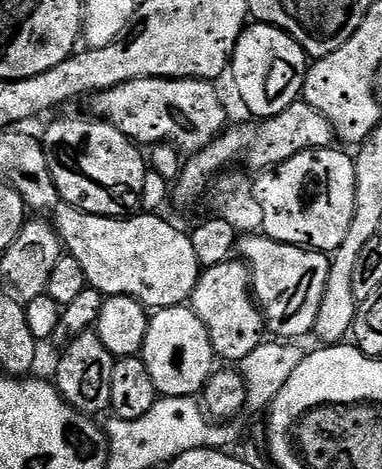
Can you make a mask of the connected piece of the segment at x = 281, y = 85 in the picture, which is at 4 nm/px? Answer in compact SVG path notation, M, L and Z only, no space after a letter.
M258 22L241 33L229 71L233 73L235 89L248 111L254 118L265 120L281 114L291 103L300 100L308 66L308 54L293 37L273 25Z

